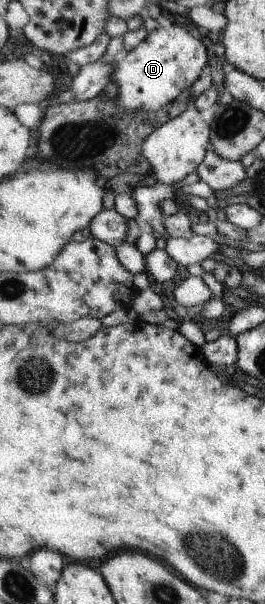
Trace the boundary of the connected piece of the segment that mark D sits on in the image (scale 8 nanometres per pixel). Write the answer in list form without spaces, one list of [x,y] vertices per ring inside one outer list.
[[[174,21],[170,24],[164,23],[158,30],[150,32],[148,38],[135,49],[118,56],[114,79],[115,82],[122,85],[120,101],[123,101],[125,107],[129,107],[129,109],[143,109],[145,113],[162,110],[201,79],[201,75],[205,73],[203,71],[205,65],[207,65],[207,51],[203,47],[203,41],[199,37],[195,37],[187,27]]]

